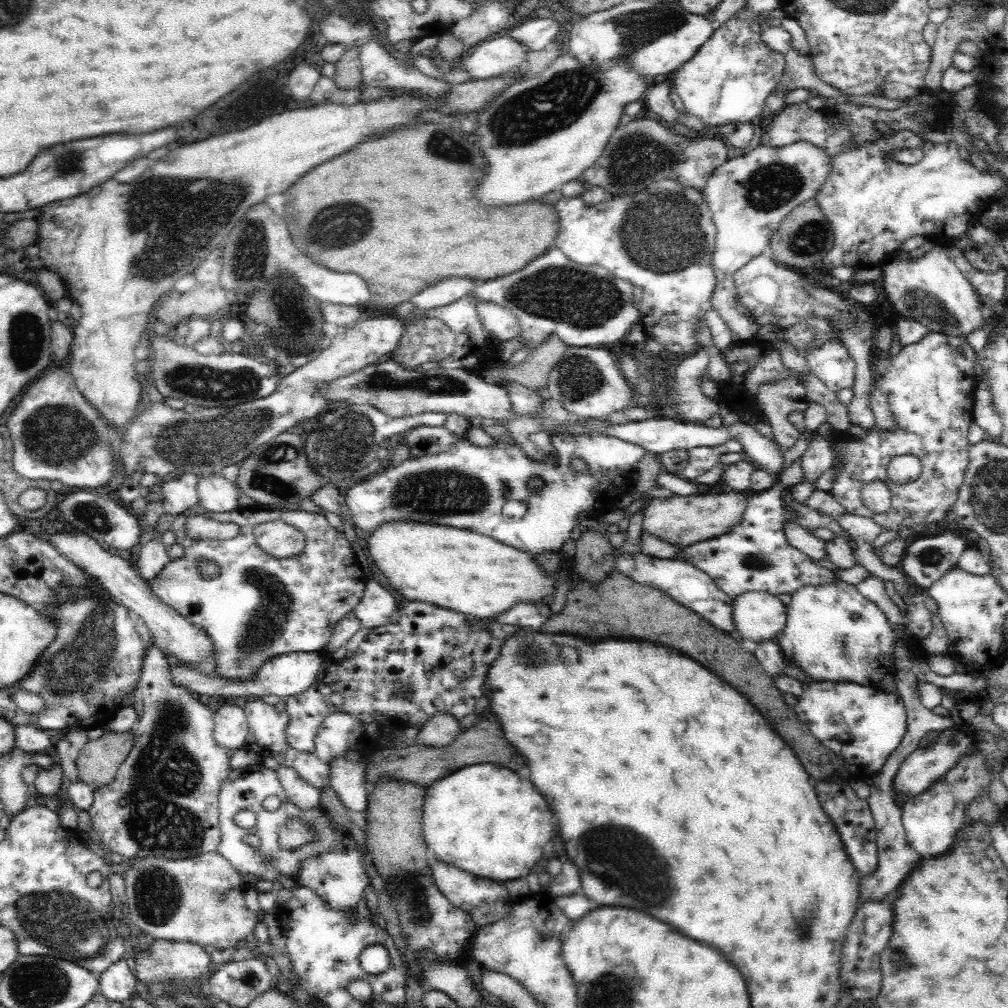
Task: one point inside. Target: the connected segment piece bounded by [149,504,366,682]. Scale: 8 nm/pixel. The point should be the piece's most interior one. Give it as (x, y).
(241, 609)

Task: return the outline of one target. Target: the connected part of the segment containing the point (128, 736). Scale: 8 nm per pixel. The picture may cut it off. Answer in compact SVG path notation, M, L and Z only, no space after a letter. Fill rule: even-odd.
M103 728L102 735L80 749L76 766L80 780L98 788L114 781L120 765L134 748L136 733Z

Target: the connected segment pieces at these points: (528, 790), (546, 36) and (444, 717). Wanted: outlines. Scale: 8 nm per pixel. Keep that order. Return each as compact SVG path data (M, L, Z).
M492 764L461 767L457 772L433 782L425 790L422 830L426 844L430 844L437 860L456 865L496 883L523 878L530 874L542 856L542 846L552 838L554 822L546 800L532 788L528 780L518 778L512 770Z
M554 18L524 19L521 25L511 26L516 28L510 32L510 37L519 40L531 48L531 51L542 51L556 40L561 24Z
M436 714L424 726L421 726L414 740L414 745L444 747L450 746L461 734L458 720L449 714Z

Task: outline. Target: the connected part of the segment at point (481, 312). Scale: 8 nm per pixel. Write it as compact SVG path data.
M477 300L476 312L484 330L494 332L501 341L512 338L521 330L519 320L504 306Z

